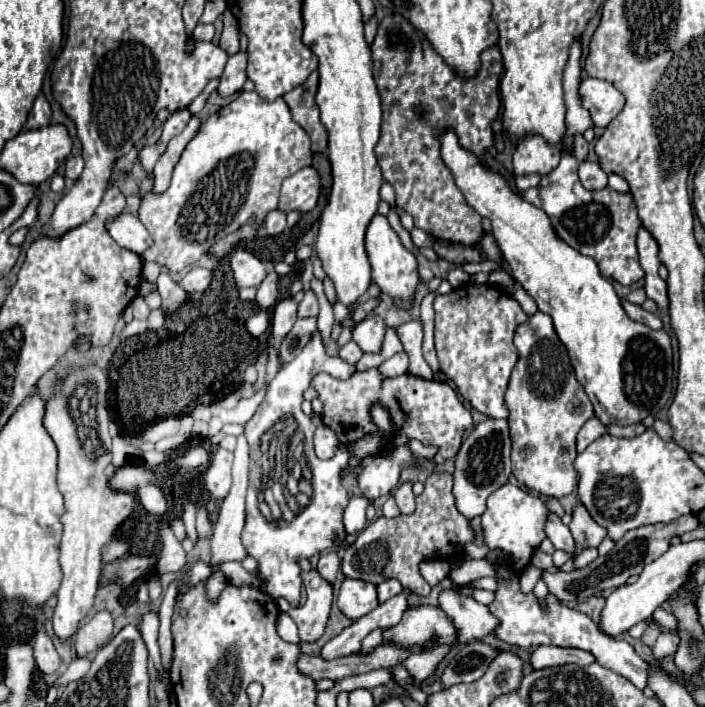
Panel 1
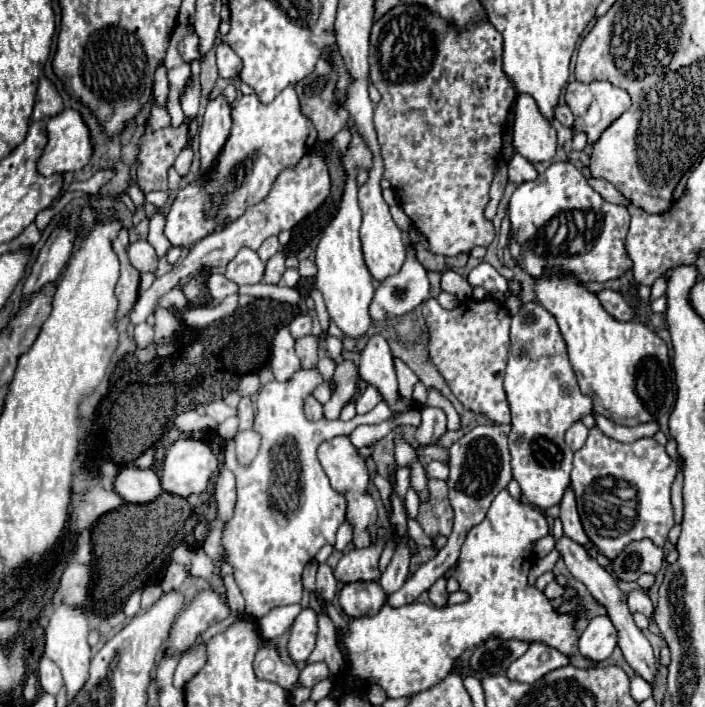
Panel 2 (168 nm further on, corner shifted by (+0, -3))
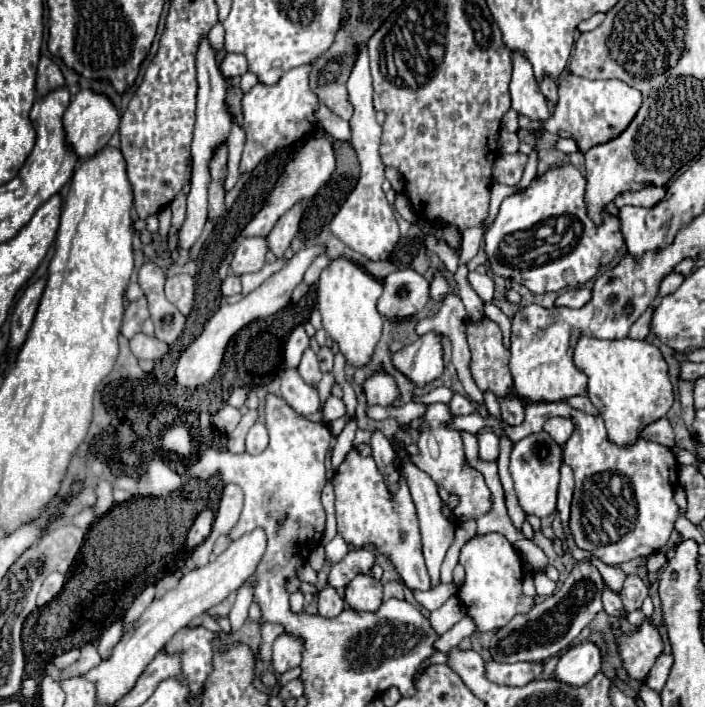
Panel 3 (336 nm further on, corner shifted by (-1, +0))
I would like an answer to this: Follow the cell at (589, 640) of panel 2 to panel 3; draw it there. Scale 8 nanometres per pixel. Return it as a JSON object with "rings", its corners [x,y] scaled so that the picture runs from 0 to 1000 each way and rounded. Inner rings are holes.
{"rings":[[[843,907],[811,912],[791,935],[786,958],[811,972],[831,969],[854,943],[854,918]]]}

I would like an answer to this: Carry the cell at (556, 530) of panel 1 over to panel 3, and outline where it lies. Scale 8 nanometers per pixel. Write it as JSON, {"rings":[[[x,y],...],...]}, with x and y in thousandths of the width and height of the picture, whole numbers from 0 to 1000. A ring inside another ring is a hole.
{"rings":[[[857,825],[857,836],[854,836],[854,853],[857,853],[857,864],[874,876],[888,876],[888,861],[882,856],[882,844],[879,839],[868,836],[860,825]]]}

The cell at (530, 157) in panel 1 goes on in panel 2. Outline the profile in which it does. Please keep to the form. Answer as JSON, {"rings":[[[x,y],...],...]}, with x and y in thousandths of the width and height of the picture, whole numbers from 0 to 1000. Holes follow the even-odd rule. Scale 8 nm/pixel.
{"rings":[[[736,133],[730,144],[728,207],[750,229],[776,229],[784,223],[790,209],[784,175],[765,158],[750,133]]]}

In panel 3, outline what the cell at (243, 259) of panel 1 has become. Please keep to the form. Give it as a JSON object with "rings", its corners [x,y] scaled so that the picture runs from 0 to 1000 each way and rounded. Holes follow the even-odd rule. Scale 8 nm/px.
{"rings":[[[349,335],[340,341],[332,366],[329,366],[329,383],[335,389],[346,386],[363,386],[374,378],[374,361],[377,361],[377,338],[374,335]]]}

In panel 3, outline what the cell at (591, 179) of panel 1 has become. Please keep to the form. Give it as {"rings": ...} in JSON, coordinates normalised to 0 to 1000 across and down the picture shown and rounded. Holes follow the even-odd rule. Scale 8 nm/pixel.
{"rings":[[[916,264],[911,270],[902,273],[879,273],[871,281],[871,290],[877,296],[882,296],[885,290],[902,290],[902,293],[928,293],[939,279],[942,279],[945,267],[942,264]]]}

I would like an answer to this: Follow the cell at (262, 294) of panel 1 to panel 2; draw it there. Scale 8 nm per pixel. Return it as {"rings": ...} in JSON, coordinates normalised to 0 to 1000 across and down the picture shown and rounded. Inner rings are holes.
{"rings":[[[393,356],[393,359],[384,362],[382,371],[379,371],[373,399],[376,399],[376,402],[393,402],[393,396],[399,396],[401,385],[404,385],[404,359],[401,359],[401,356]]]}

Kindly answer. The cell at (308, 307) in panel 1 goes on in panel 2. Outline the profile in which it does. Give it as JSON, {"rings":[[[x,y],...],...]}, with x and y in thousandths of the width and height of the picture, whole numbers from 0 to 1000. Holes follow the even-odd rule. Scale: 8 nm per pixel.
{"rings":[[[424,444],[424,447],[410,458],[410,470],[413,470],[413,475],[416,475],[418,481],[441,472],[441,447]]]}

